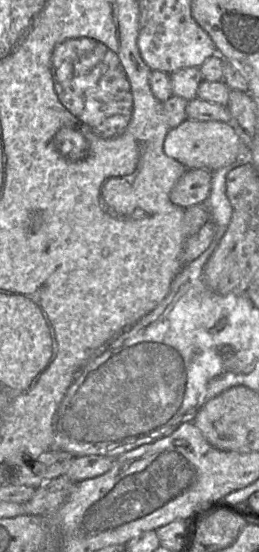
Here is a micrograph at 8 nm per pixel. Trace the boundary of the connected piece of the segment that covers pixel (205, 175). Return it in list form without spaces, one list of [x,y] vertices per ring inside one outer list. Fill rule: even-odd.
[[[187,169],[170,193],[171,201],[188,208],[205,203],[212,186],[212,172],[207,169]]]

